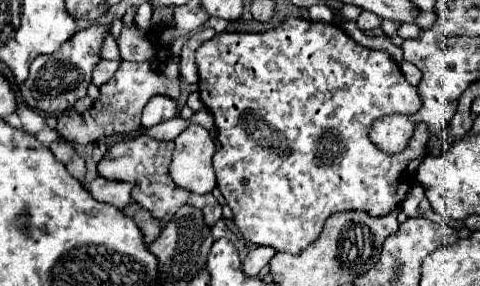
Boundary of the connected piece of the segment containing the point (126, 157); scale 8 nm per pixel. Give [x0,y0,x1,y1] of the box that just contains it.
[97,135,221,227]

